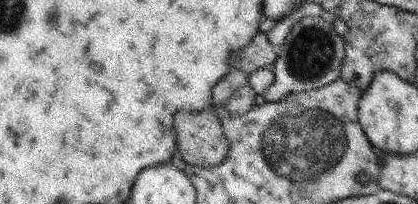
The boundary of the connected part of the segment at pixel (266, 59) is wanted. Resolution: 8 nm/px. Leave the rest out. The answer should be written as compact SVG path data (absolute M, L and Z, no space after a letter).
M260 31L248 46L230 56L232 69L241 70L250 76L257 70L272 67L277 57L277 50L268 41L266 34Z

